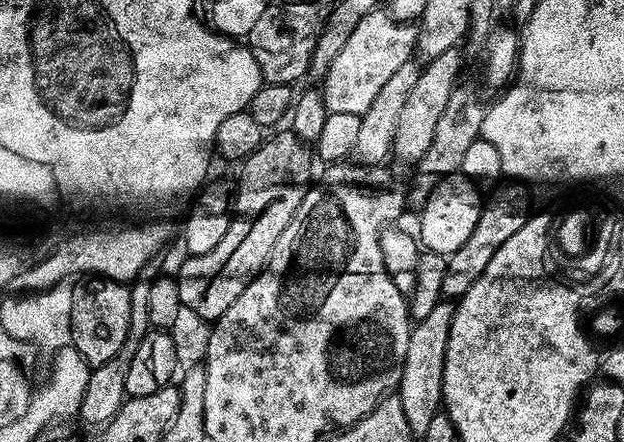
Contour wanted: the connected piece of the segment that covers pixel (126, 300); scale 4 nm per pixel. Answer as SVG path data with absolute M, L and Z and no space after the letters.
M85 277L73 288L69 337L71 346L90 365L106 363L119 353L131 323L131 297L124 282L104 277Z

